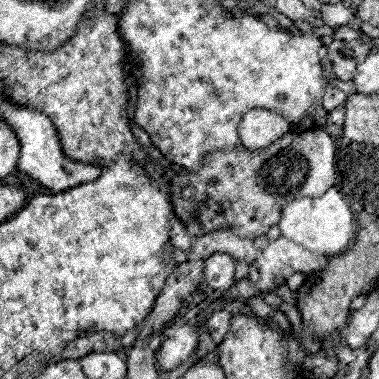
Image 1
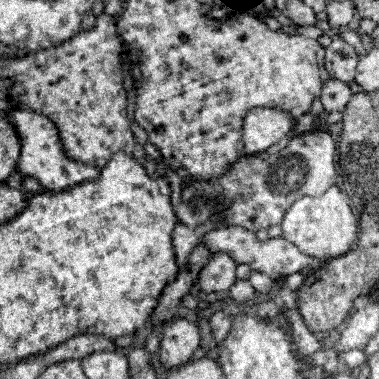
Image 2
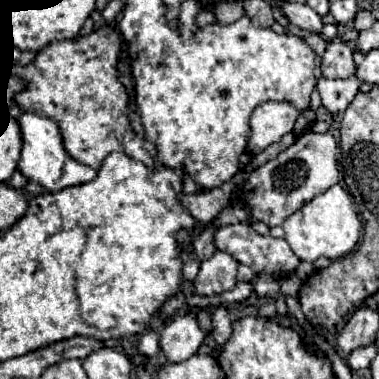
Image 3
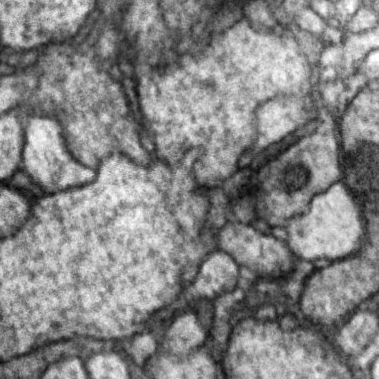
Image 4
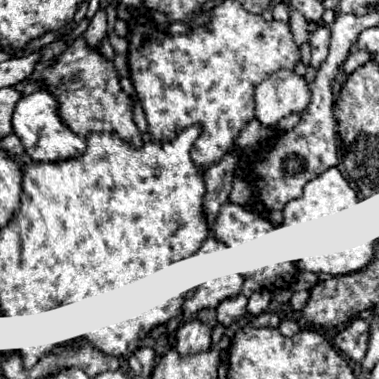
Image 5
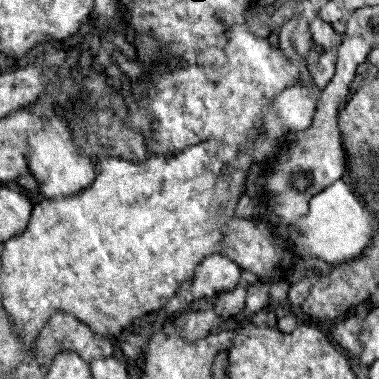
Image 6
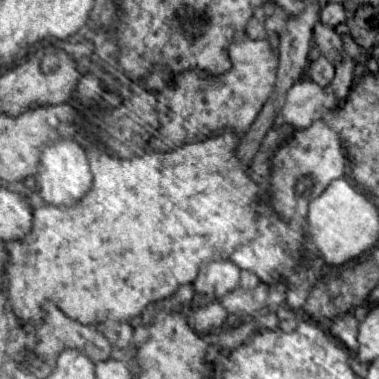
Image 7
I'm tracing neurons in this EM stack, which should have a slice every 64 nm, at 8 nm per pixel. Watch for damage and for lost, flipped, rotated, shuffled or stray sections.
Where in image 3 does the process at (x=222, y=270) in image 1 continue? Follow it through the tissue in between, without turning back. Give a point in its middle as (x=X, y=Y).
(x=217, y=276)

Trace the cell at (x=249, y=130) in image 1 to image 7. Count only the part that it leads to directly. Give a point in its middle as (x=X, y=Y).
(x=307, y=102)

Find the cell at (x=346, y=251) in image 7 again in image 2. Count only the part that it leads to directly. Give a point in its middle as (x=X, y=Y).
(x=326, y=227)

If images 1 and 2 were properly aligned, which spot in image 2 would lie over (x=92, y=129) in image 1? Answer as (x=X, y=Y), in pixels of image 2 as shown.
(x=92, y=129)

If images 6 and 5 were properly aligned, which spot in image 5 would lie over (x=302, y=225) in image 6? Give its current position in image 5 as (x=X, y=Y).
(x=296, y=209)

